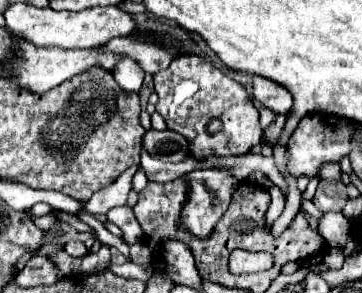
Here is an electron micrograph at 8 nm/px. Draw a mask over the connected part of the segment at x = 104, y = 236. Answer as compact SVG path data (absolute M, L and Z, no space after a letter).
M83 210L77 217L84 223L90 225L97 233L96 238L102 243L116 247L127 258L130 259L129 246L125 244L119 237L109 232L93 215Z

